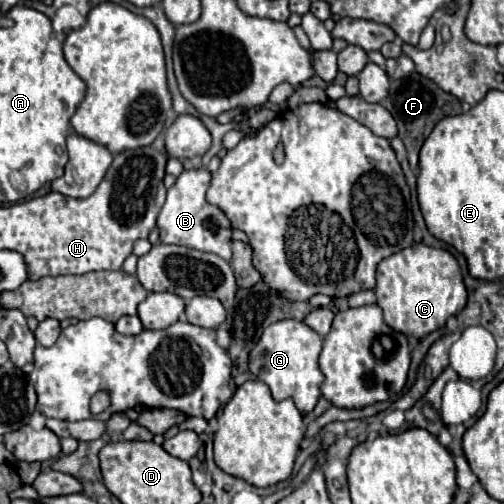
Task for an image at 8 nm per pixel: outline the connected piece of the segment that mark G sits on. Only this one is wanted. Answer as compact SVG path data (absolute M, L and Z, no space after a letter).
M299 320L273 322L263 330L259 342L249 352L249 370L253 376L257 376L271 388L271 394L277 402L291 398L301 412L311 412L321 396L319 386L325 378L317 364L321 344L323 338L317 332L313 332L305 322Z

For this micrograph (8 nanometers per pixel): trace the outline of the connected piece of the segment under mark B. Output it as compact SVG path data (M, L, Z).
M207 168L183 170L177 182L167 190L167 200L157 216L157 228L163 244L179 244L195 248L201 252L213 252L219 258L231 262L231 222L223 210L205 200L205 192L211 182L211 172Z

